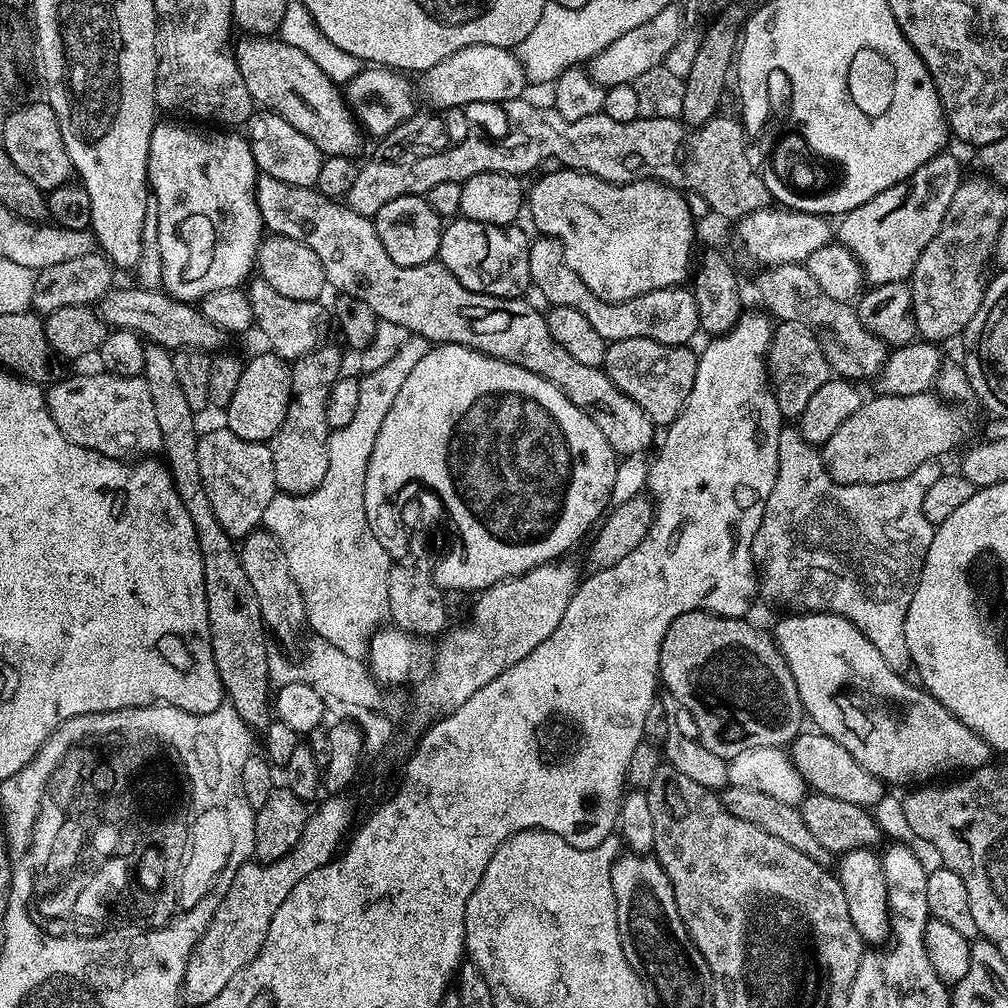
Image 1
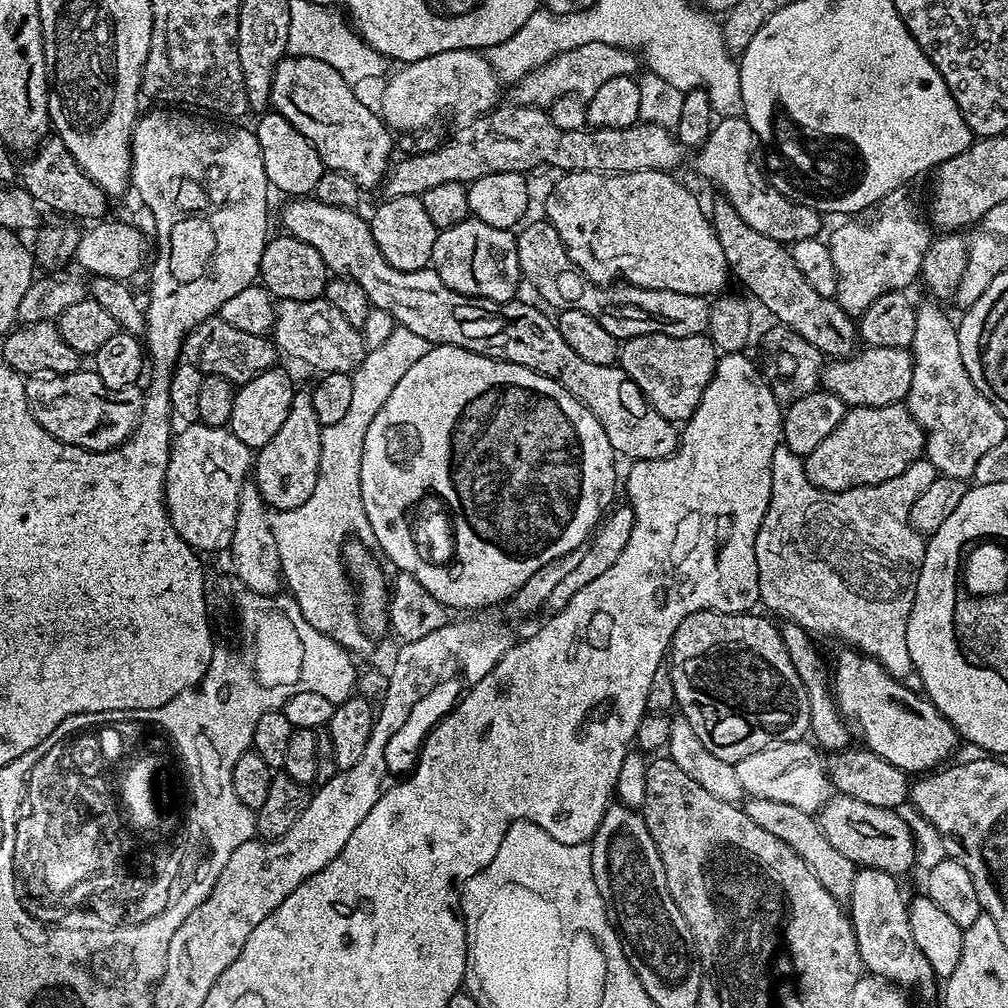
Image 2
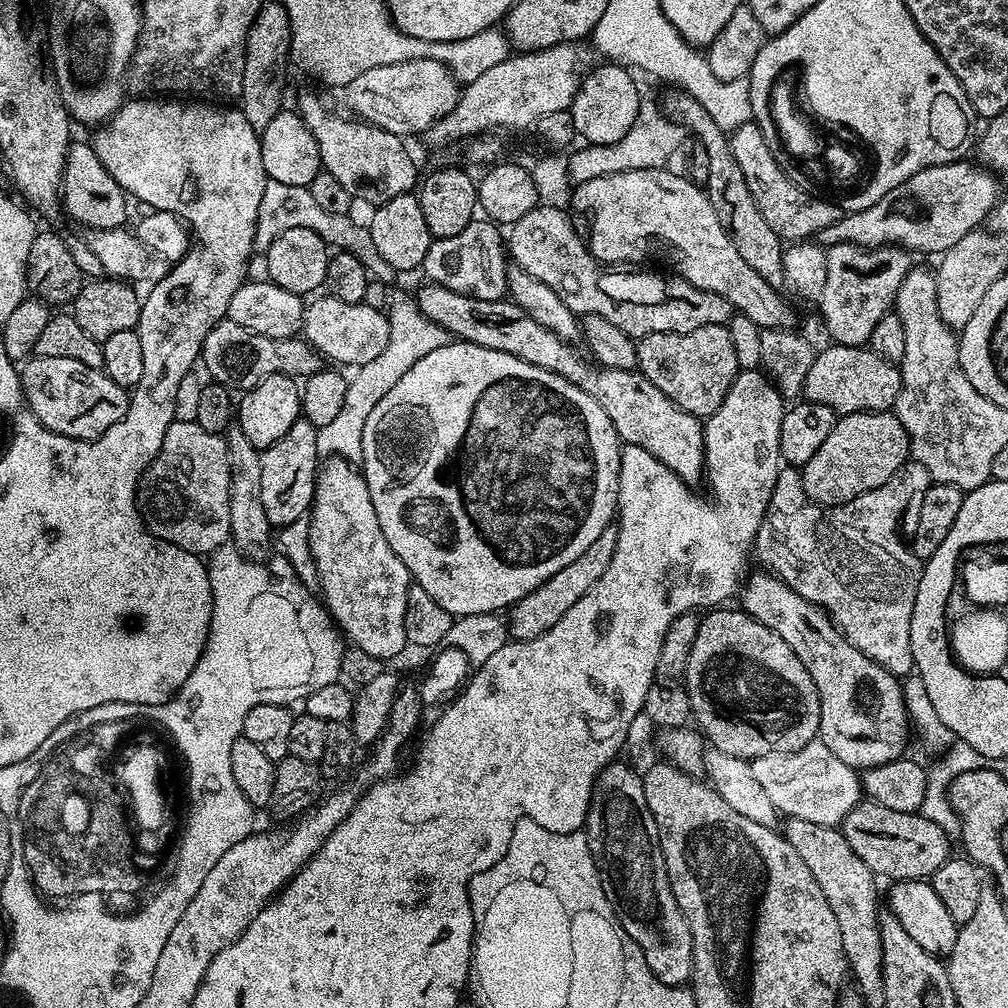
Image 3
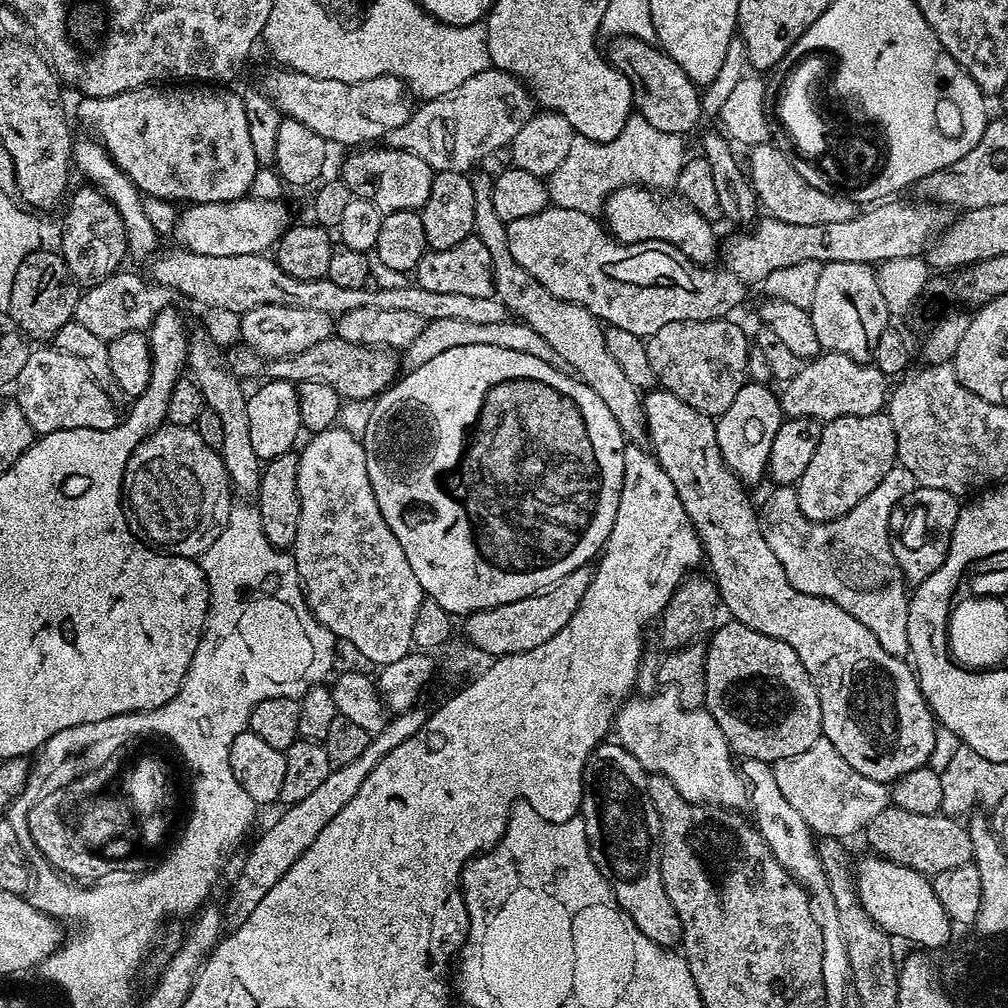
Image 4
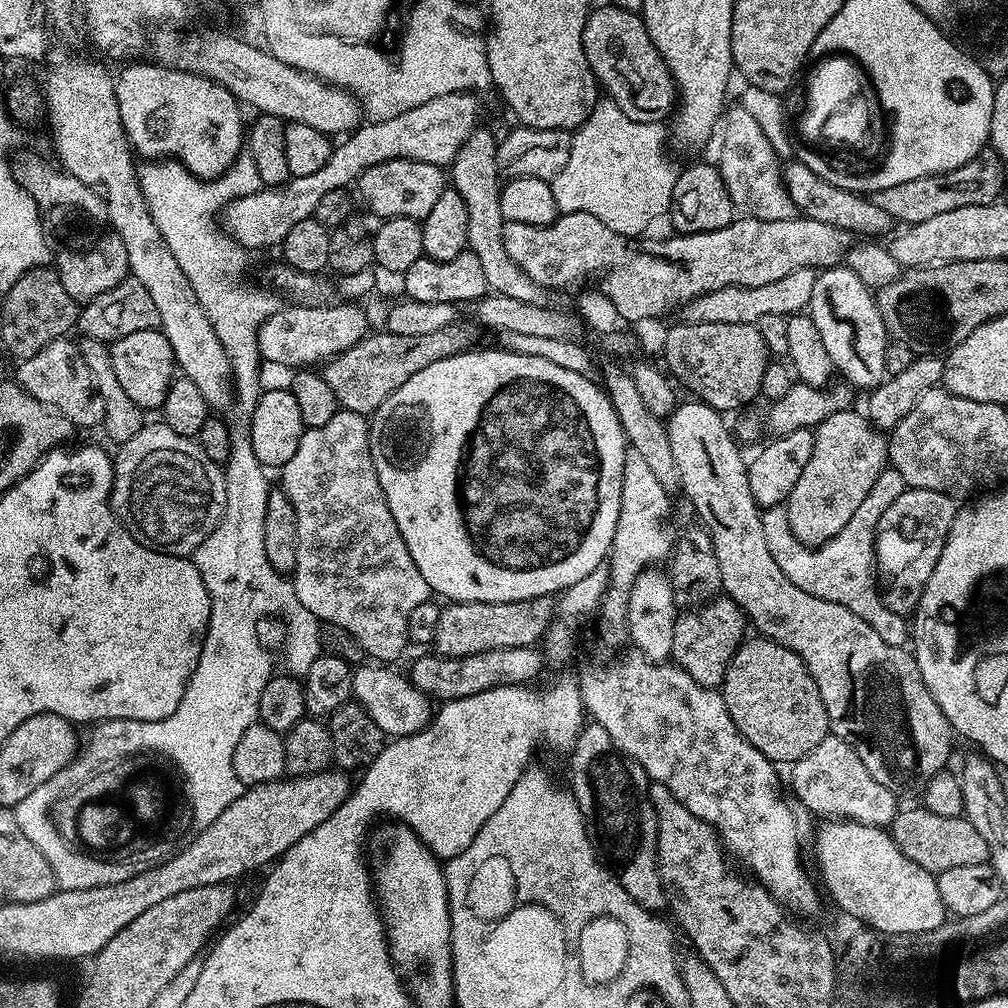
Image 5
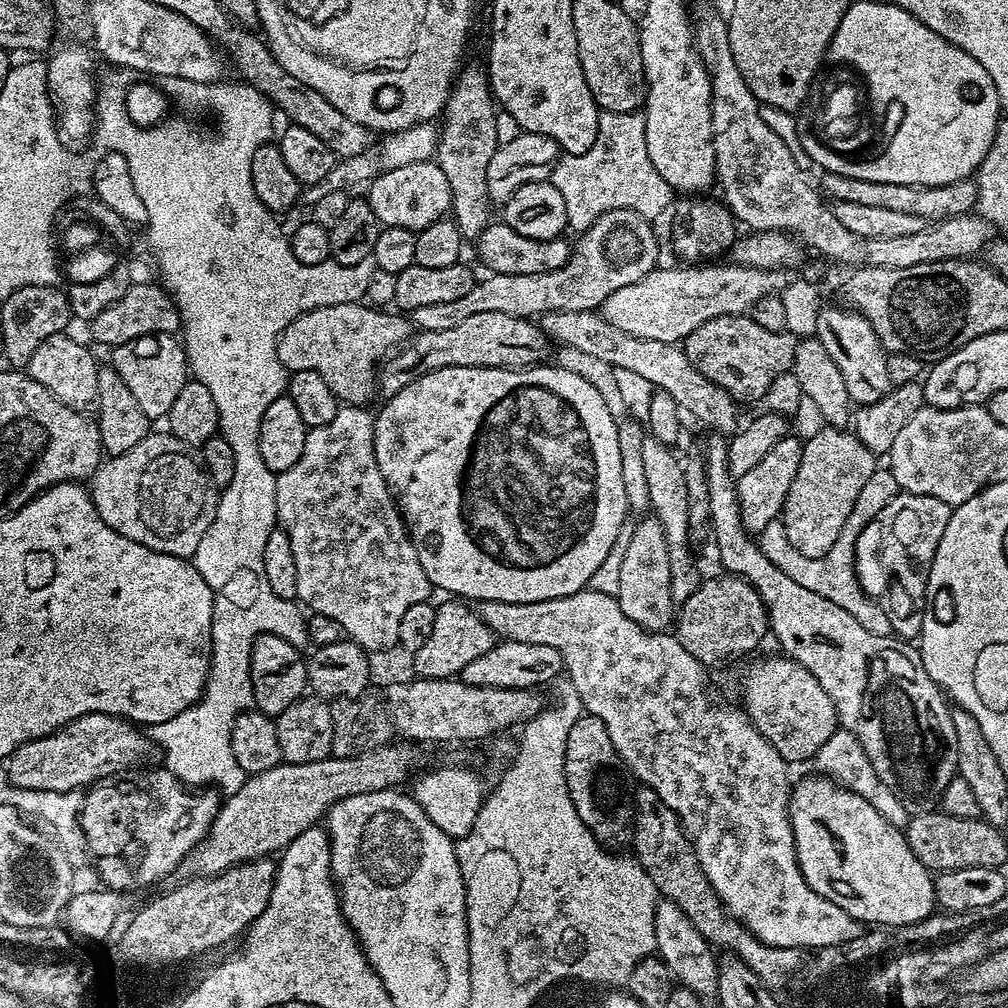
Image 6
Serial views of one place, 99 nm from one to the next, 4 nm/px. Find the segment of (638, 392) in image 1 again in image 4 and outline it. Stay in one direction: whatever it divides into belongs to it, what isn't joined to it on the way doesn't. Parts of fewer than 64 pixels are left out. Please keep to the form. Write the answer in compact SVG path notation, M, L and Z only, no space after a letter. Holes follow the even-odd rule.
M732 318L691 320L689 324L670 322L670 326L662 326L662 330L646 340L646 354L650 354L650 366L654 366L657 385L694 406L694 410L713 418L730 410L730 402L738 398L738 390L749 383L749 349L750 336L748 338Z

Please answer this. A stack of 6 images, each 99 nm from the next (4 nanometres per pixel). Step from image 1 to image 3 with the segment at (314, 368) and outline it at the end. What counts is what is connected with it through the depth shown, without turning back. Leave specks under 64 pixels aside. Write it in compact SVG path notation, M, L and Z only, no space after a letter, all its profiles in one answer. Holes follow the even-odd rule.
M296 420L294 426L290 426L290 430L286 430L278 442L274 442L274 446L260 453L262 506L266 509L266 518L272 523L273 529L285 528L309 515L316 489L318 461L321 459L316 429L308 420Z

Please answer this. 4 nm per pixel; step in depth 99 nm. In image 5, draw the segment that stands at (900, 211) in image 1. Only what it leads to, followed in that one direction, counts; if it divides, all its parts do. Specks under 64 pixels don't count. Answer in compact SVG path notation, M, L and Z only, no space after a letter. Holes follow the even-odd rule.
M847 266L825 268L814 282L814 294L810 294L807 306L818 335L830 353L830 362L837 373L853 389L877 388L886 378L886 350L890 337L882 322L882 314L876 305L873 289L867 288Z

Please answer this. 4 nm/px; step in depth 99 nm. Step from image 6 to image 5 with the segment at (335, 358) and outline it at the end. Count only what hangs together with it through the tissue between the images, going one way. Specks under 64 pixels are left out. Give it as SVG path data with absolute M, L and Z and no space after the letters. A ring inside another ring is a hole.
M333 302L322 306L321 308L301 308L299 306L284 306L270 318L266 318L264 325L260 327L258 333L258 346L260 347L261 357L272 364L281 364L284 368L291 370L304 370L309 366L319 365L321 362L327 362L340 352L346 351L350 346L354 346L359 340L369 335L368 316L360 308L355 308L355 303L344 302L340 304Z

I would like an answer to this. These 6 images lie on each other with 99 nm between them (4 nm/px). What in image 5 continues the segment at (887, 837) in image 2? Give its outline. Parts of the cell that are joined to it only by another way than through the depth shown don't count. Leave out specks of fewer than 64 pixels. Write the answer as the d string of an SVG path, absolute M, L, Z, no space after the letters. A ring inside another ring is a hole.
M923 806L897 811L890 825L892 841L910 858L910 862L918 862L922 870L939 874L946 870L954 870L954 866L974 866L983 864L988 858L988 847L982 834L974 830L974 826L963 815L942 818L942 814L930 814Z

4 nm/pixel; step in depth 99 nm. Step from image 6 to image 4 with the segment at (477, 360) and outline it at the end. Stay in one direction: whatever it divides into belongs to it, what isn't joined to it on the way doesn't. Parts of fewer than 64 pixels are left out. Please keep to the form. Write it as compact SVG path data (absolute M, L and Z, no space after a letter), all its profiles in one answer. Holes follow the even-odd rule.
M339 338L323 340L310 346L310 350L302 350L293 356L268 360L266 366L267 379L289 380L297 386L302 382L326 382L326 386L331 386L344 402L371 401L379 397L380 393L392 387L402 368L401 361L393 349L367 348L364 344L351 344Z

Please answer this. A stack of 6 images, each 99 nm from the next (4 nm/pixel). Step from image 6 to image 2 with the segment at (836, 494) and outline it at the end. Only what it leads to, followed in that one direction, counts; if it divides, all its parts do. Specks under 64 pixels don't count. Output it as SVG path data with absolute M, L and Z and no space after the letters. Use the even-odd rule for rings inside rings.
M903 403L886 406L866 406L865 408L848 408L842 422L830 430L830 435L814 450L803 457L806 478L814 486L827 492L841 492L858 486L870 486L878 482L886 482L890 478L898 478L902 470L909 468L914 461L924 456L924 431L922 426L909 414Z

